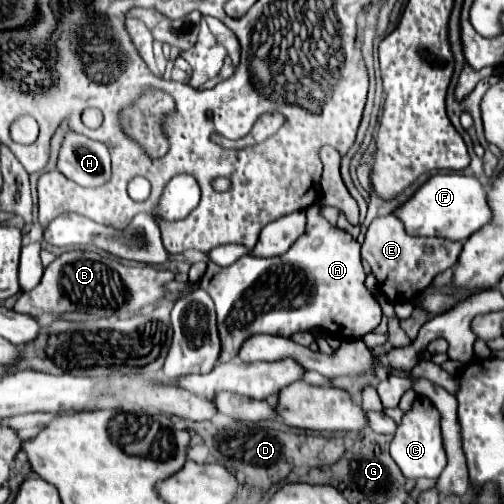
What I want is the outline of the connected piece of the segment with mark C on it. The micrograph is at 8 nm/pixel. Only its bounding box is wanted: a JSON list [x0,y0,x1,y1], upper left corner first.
[390,396,446,480]

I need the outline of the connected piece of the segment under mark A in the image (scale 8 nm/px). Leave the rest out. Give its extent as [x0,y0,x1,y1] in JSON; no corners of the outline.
[200,204,382,362]

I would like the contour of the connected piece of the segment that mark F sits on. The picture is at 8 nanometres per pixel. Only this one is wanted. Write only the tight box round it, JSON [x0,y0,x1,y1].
[394,174,492,242]

